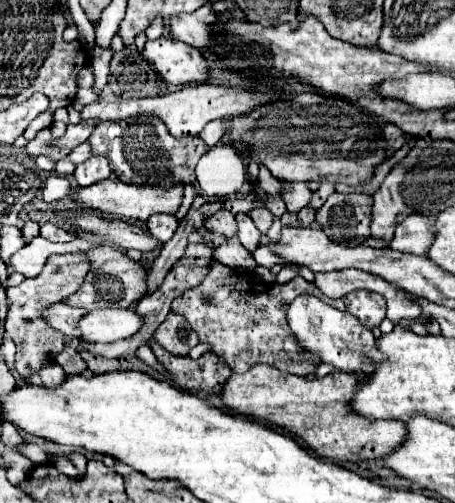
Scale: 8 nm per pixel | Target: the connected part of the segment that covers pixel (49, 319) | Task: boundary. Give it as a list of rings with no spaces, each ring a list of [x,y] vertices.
[[[55,302],[55,304],[51,304],[51,306],[47,306],[47,308],[43,310],[43,320],[45,320],[51,328],[63,332],[65,336],[75,336],[75,338],[79,338],[79,330],[75,330],[75,322],[77,322],[83,314],[87,314],[87,310],[79,310],[79,308],[67,306],[67,304],[63,304],[63,302]]]

